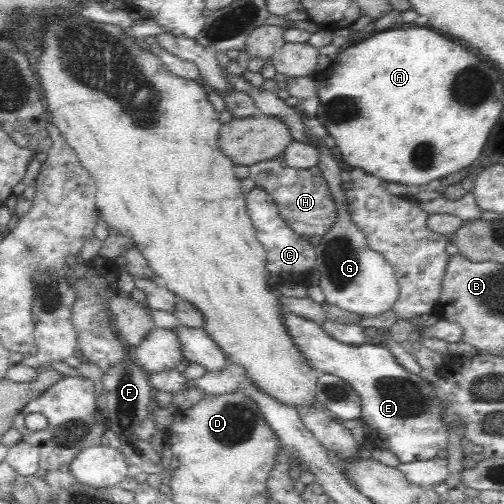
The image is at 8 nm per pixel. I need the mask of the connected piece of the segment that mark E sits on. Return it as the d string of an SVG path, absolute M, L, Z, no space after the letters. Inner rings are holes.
M284 313L283 317L288 334L295 340L296 346L303 353L308 364L320 374L333 374L341 378L358 394L362 404L361 419L366 423L366 439L373 446L393 452L400 464L406 465L417 461L434 460L434 458L438 458L438 452L445 454L449 437L454 432L457 432L457 436L461 439L466 436L464 435L464 421L456 417L445 396L441 396L438 388L435 388L432 382L428 382L422 375L411 374L400 365L398 359L390 353L389 348L386 348L386 344L380 346L380 342L370 342L369 340L363 345L342 344L339 340L334 340L328 336L319 323L306 320L292 313ZM446 412L453 414L455 420L450 423L444 421Z

